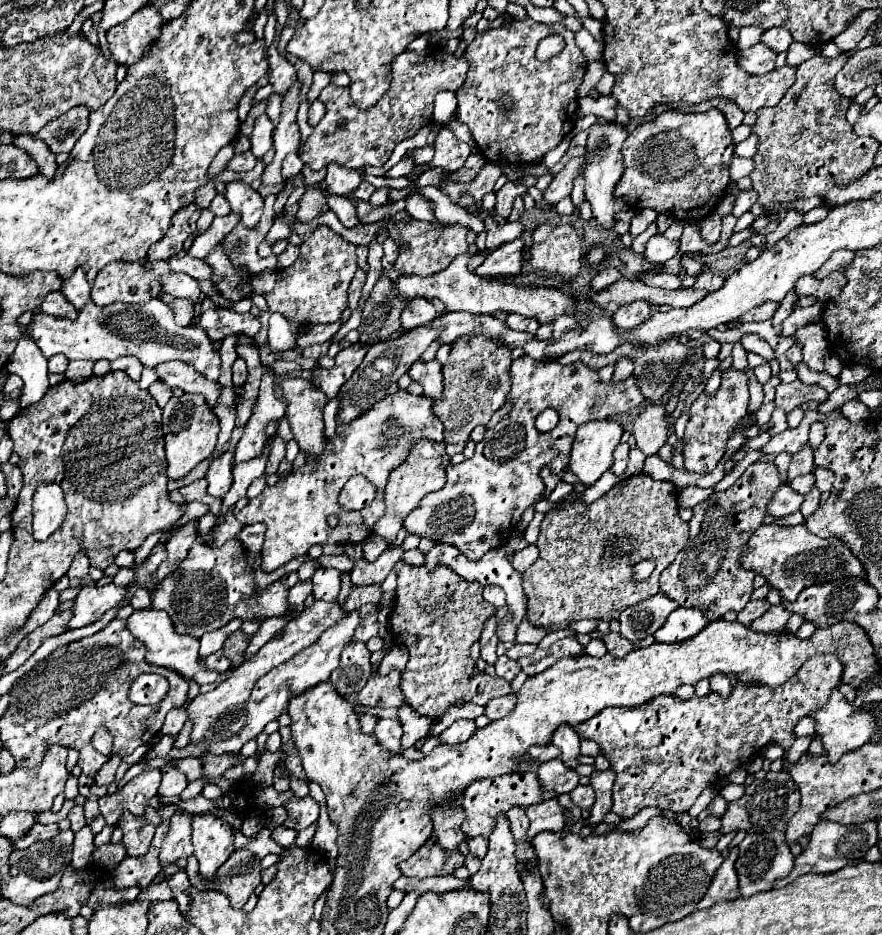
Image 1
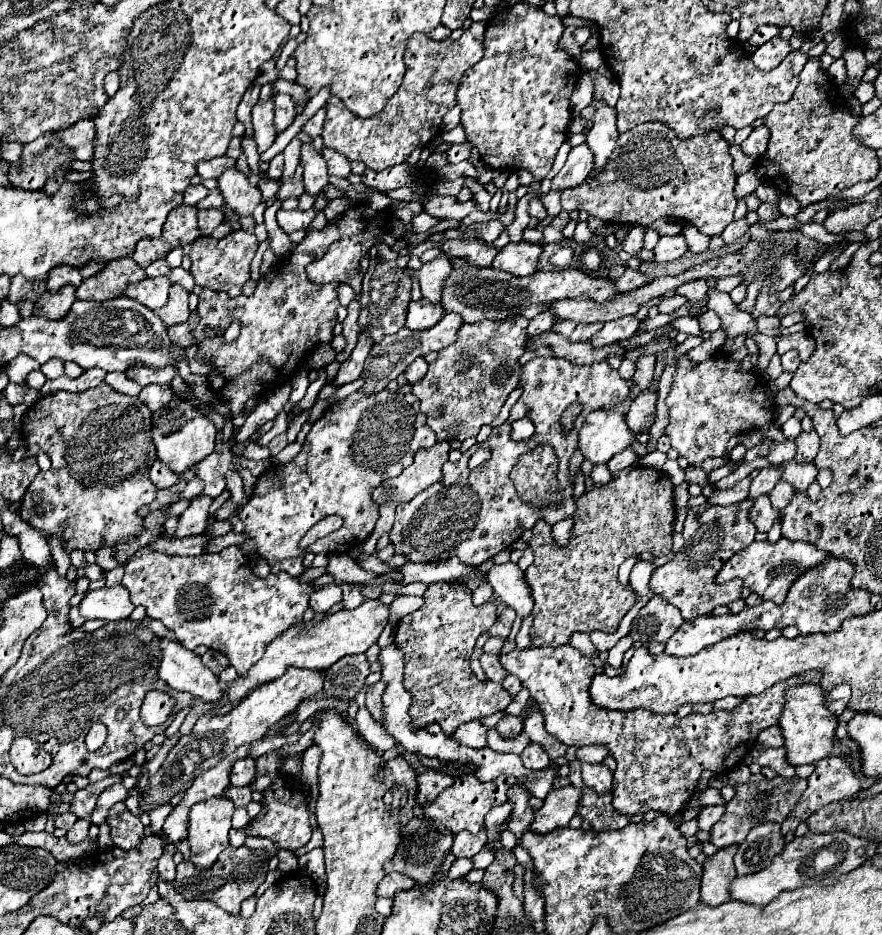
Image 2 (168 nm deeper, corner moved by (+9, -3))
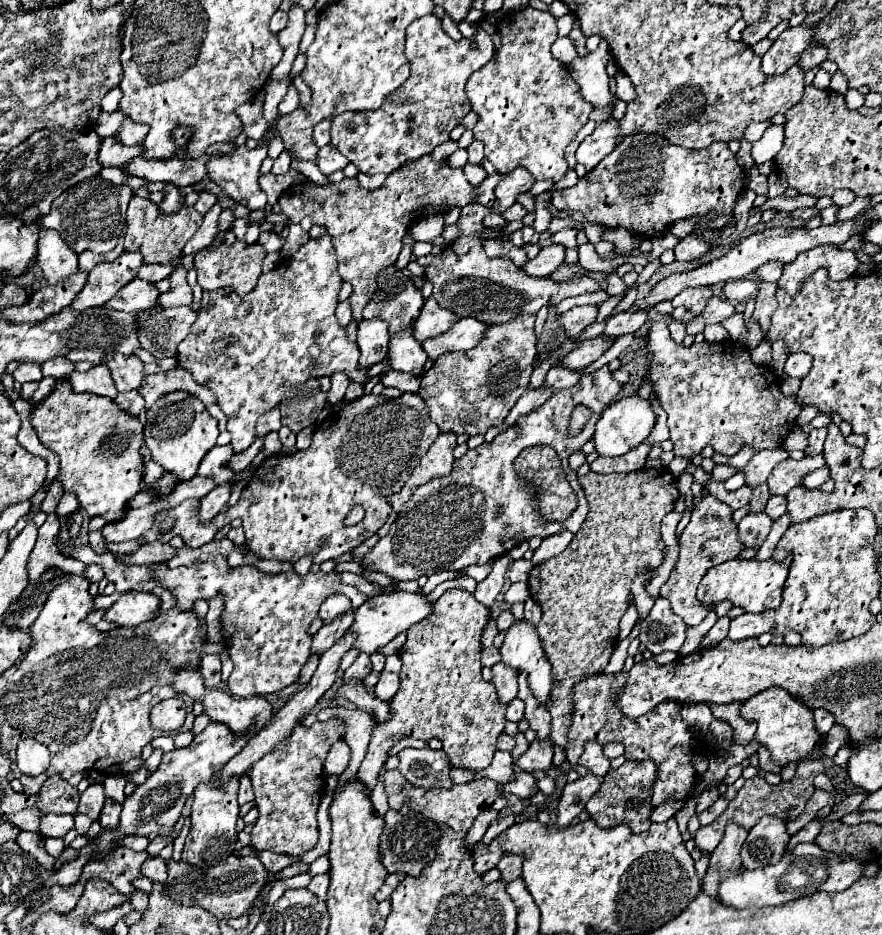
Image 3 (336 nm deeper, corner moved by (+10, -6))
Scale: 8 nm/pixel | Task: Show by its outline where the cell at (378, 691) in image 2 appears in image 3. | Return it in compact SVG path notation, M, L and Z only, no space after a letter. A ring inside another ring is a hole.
M380 672L380 680L376 684L376 694L396 694L400 688L400 678L394 672Z

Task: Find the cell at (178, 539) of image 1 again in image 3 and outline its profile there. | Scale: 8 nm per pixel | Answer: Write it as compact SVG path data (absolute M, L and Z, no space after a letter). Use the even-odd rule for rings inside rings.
M232 480L218 484L210 494L206 494L200 500L200 520L210 522L224 508L224 504L230 498L230 492L232 492Z

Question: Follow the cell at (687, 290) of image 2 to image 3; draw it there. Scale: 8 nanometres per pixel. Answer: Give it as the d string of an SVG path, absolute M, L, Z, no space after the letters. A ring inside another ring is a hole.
M698 286L698 288L688 288L688 290L682 290L674 300L672 300L672 306L678 308L678 306L684 306L686 310L692 310L696 314L702 314L706 302L712 298L712 290L708 286Z

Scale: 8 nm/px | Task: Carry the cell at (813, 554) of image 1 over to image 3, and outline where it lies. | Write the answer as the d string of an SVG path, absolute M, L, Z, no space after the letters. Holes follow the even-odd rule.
M790 556L784 562L776 562L776 560L728 560L724 564L718 564L714 568L710 568L700 586L698 586L698 600L712 608L722 600L732 602L732 606L742 608L744 612L762 612L768 608L776 608L782 602L782 588L784 582L788 578L788 568L790 568Z

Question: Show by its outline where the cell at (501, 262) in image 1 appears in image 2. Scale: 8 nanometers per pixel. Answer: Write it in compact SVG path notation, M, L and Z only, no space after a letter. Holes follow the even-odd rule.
M527 241L507 243L497 253L497 257L493 259L491 267L507 271L507 273L513 273L517 277L531 275L531 273L535 273L539 253L541 253L541 245L535 245L535 243L527 243Z

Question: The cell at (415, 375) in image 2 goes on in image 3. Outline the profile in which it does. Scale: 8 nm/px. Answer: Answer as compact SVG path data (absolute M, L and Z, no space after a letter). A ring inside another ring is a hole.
M412 326L398 330L390 338L390 352L388 352L390 364L394 370L410 372L410 374L422 374L424 362L428 360L422 344L414 338Z

